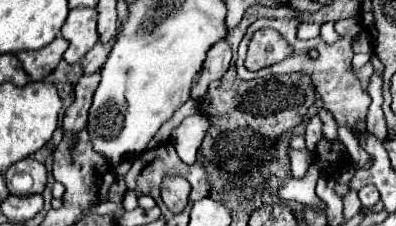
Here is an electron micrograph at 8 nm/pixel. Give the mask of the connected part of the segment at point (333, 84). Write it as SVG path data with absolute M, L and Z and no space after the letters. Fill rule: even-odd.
M256 20L252 26L248 26L244 40L240 42L240 48L238 48L238 60L236 60L236 72L238 72L238 78L242 76L242 80L252 80L252 78L260 78L264 74L292 74L292 72L310 72L312 76L312 82L316 86L316 92L324 98L324 108L328 112L332 112L334 120L338 126L348 126L352 132L354 132L354 126L358 120L366 120L366 112L368 112L368 106L370 106L370 96L362 90L360 86L360 80L356 76L356 72L352 70L352 40L350 38L342 38L340 42L336 44L326 44L320 36L314 38L314 40L298 40L296 36L296 28L298 28L298 20ZM260 28L272 28L272 30L278 30L284 40L288 42L288 46L292 46L294 54L284 58L282 62L278 64L272 64L268 68L262 68L258 72L250 72L244 68L244 58L246 58L246 44L250 40L250 34L260 30ZM310 48L316 48L318 50L318 58L316 60L308 60L308 54L306 50Z

